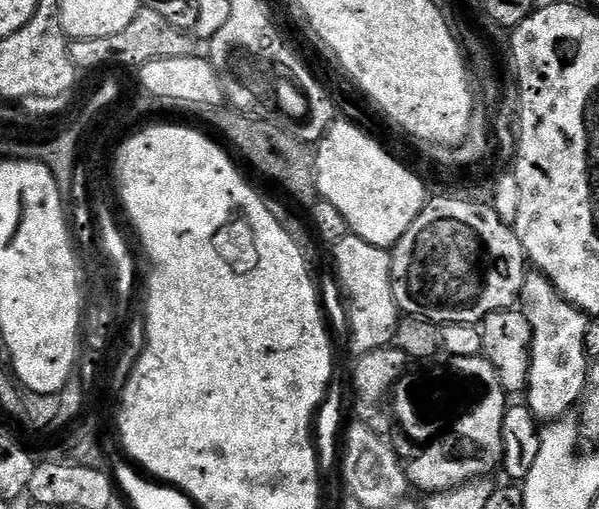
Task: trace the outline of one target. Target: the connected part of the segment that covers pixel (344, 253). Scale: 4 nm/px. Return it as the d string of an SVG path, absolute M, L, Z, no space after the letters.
M352 234L332 245L333 268L349 303L349 328L358 349L383 348L392 341L399 323L399 309L391 290L390 253Z

